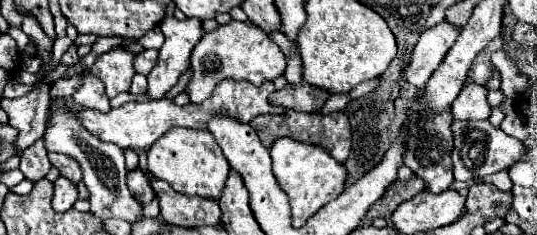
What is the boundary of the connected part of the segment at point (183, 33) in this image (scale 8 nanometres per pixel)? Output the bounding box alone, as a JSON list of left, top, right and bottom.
[147,17,203,99]

